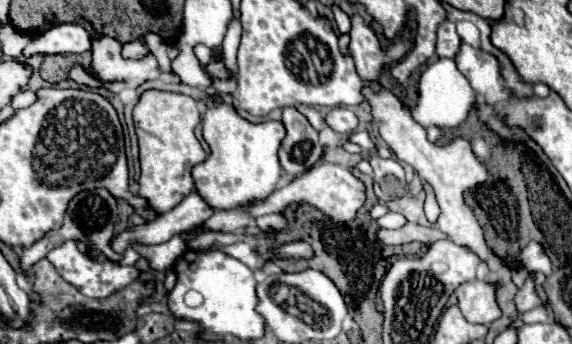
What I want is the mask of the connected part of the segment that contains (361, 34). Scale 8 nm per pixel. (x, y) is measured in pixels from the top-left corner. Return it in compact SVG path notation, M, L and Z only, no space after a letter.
M359 16L351 20L351 54L357 74L365 82L379 82L383 66L397 64L411 50L411 34L403 30L391 44L383 46L375 32L363 24Z

